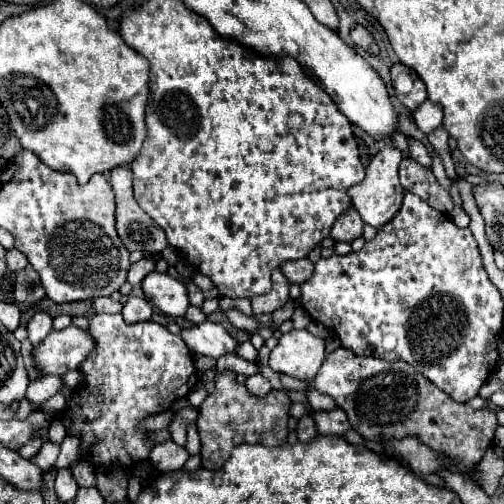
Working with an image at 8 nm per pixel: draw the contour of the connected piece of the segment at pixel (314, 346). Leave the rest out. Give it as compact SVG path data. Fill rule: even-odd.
M291 329L271 351L269 365L277 373L291 375L301 381L311 381L325 359L325 339L307 329Z

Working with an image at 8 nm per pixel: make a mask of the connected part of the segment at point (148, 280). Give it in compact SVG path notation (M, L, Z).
M157 271L149 273L141 281L141 289L143 289L143 295L153 305L157 305L165 315L181 317L189 307L187 287L179 279L167 273L157 273Z

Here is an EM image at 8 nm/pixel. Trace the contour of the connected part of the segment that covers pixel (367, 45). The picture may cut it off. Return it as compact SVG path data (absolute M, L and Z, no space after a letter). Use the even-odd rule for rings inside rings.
M355 25L355 27L353 27L351 39L353 39L353 43L355 43L357 47L363 47L367 53L371 53L371 55L375 55L375 57L379 55L379 47L375 45L373 37L367 33L367 29L365 29L363 25Z

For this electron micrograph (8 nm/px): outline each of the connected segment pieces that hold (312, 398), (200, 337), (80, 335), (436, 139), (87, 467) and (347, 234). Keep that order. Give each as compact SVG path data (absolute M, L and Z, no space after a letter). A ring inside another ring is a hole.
M317 391L307 393L307 399L309 399L309 405L311 405L315 411L331 411L331 409L337 407L337 403L333 403L333 399L329 399L327 395L319 395Z
M203 321L199 325L191 325L181 331L181 337L187 343L191 353L197 353L215 361L223 355L237 353L237 341L231 339L231 335L217 323Z
M71 325L63 331L51 331L45 337L45 341L33 349L35 365L37 365L37 369L41 369L47 375L65 375L71 369L81 369L83 361L93 353L93 347L95 347L93 337L87 331L77 329L75 325Z
M439 127L437 131L433 131L433 133L429 135L429 143L433 145L433 151L437 151L439 159L443 161L443 167L445 167L445 173L447 173L447 177L455 179L455 177L457 177L457 173L455 173L453 159L451 159L449 147L447 147L447 139L449 139L449 135L447 135L447 131L445 131L443 127Z
M77 460L71 467L73 476L80 487L92 487L96 484L96 472L92 465L83 460Z
M351 207L349 211L341 213L341 217L337 217L337 223L333 225L333 231L329 233L329 237L335 241L351 243L353 239L361 237L361 233L363 233L363 221L359 213Z

